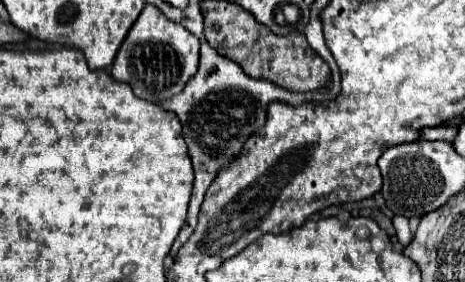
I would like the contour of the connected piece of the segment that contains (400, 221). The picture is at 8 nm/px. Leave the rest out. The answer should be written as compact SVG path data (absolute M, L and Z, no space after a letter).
M396 215L392 221L394 221L394 229L396 229L396 237L398 237L400 245L406 247L412 241L412 233L410 233L410 227L408 227L408 219L404 215Z

